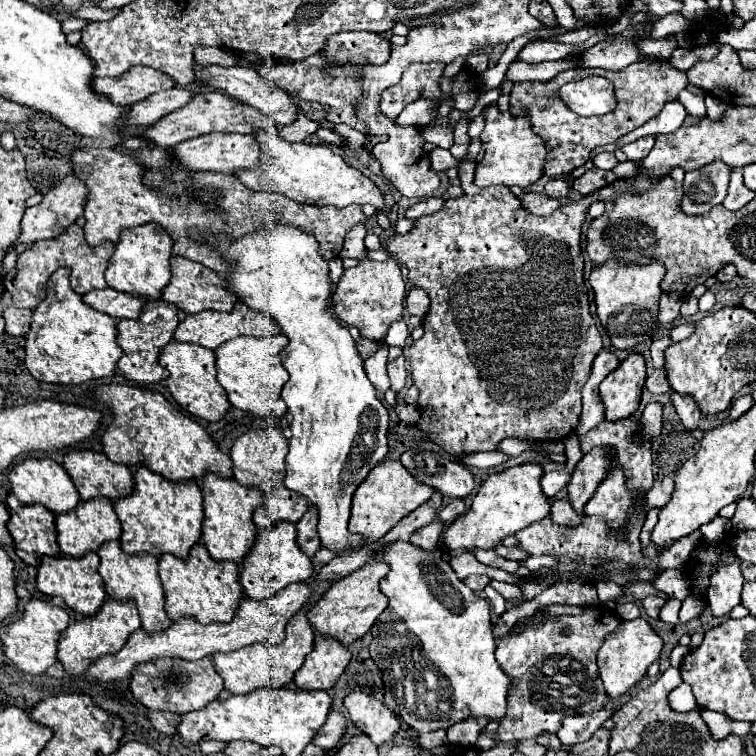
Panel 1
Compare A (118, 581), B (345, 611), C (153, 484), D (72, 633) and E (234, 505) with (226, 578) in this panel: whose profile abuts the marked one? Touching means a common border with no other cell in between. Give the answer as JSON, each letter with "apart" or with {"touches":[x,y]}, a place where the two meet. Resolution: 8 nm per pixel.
{"A":{"touches":[162,591]},"B":"apart","C":{"touches":[179,556]},"D":"apart","E":{"touches":[213,557]}}

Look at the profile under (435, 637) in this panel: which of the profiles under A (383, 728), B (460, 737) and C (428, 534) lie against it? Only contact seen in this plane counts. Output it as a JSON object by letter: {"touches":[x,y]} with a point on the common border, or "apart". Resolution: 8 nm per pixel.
{"A":{"touches":[388,708]},"B":{"touches":[468,718]},"C":{"touches":[421,549]}}

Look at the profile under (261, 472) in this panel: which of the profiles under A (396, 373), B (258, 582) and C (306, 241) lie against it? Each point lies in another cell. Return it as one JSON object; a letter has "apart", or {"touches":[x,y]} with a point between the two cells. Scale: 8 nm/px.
{"A":"apart","B":{"touches":[276,524]},"C":{"touches":[284,476]}}

